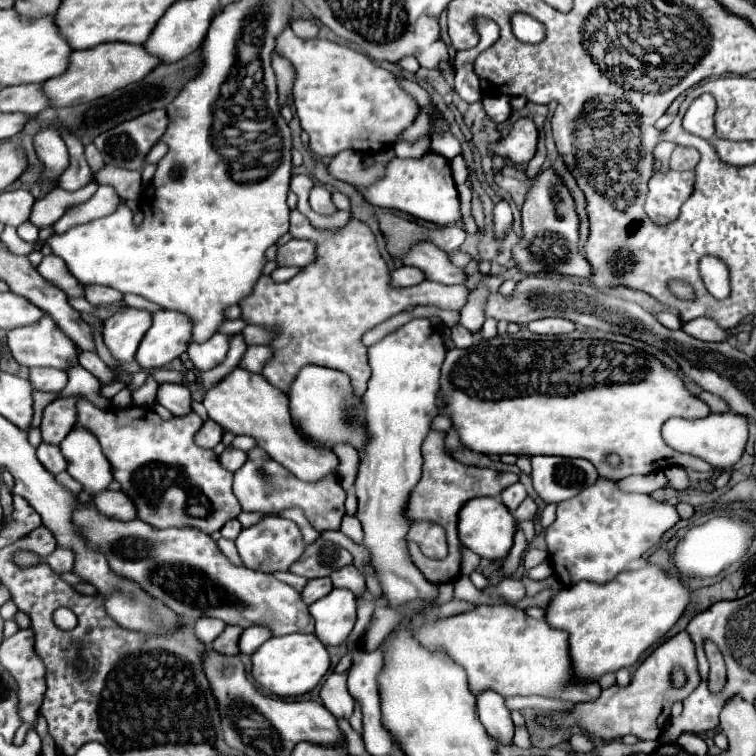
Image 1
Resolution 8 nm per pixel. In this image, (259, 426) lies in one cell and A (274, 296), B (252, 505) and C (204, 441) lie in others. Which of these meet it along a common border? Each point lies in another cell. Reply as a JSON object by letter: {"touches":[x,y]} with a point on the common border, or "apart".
{"A":{"touches":[272,384]},"B":{"touches":[288,470]},"C":{"touches":[216,422]}}

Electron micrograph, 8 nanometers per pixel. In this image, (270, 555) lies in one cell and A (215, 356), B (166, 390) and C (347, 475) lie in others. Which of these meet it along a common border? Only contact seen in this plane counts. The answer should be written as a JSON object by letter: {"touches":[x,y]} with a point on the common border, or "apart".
{"A":"apart","B":"apart","C":"apart"}

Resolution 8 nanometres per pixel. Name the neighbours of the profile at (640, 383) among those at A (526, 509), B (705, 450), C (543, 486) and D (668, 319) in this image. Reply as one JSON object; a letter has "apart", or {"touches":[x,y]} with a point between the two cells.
{"A":"apart","B":{"touches":[681,451]},"C":{"touches":[569,457]},"D":"apart"}

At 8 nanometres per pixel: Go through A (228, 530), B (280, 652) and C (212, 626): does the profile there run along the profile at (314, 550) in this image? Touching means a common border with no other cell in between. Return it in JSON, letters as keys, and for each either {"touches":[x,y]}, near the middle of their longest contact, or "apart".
{"A":"apart","B":"apart","C":"apart"}

